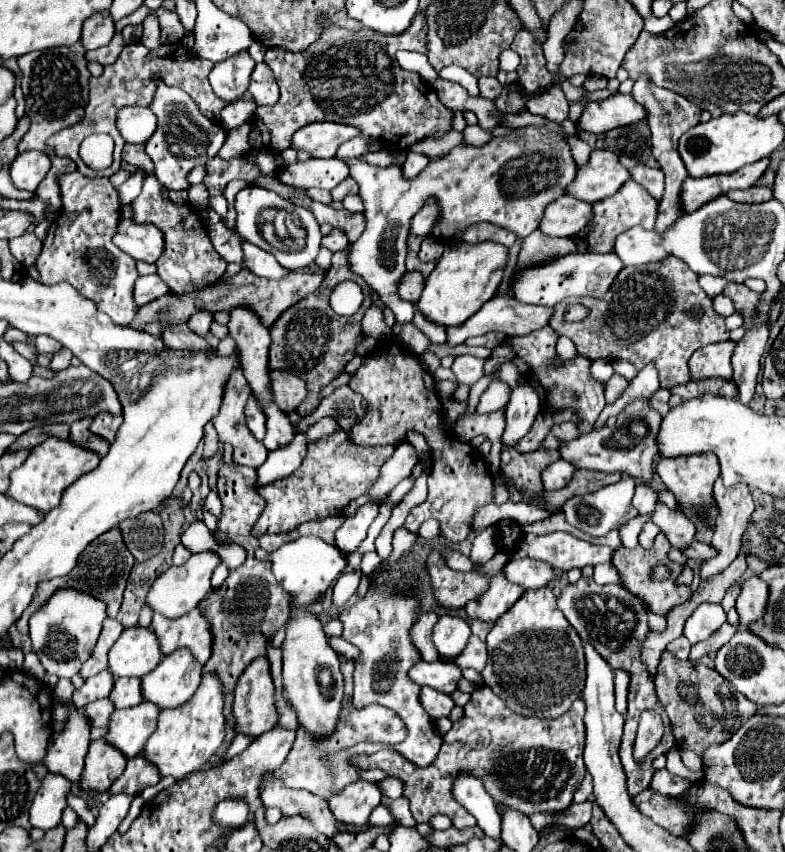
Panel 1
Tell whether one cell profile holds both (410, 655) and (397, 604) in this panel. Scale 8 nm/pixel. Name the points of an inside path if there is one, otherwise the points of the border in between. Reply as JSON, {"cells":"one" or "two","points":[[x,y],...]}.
{"cells":"one","points":[[401,630]]}

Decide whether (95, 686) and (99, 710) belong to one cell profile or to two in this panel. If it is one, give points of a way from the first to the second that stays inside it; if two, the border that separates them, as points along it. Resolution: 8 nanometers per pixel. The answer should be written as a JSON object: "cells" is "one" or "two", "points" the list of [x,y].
{"cells":"two","points":[[80,709],[83,706],[89,705],[91,702],[99,701],[100,699],[105,699],[106,697],[109,697]]}

